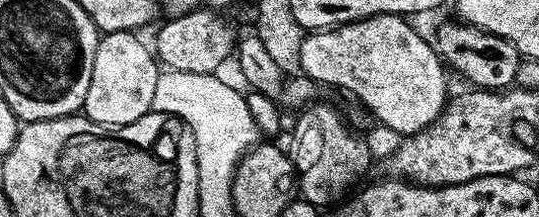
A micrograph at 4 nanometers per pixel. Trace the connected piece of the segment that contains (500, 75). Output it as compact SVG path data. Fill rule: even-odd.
M450 20L439 26L439 31L433 37L433 45L439 52L440 58L452 71L455 70L463 78L468 78L472 87L481 90L502 91L515 82L519 71L521 55L519 49L509 40L495 36L489 32L470 26L467 22Z

